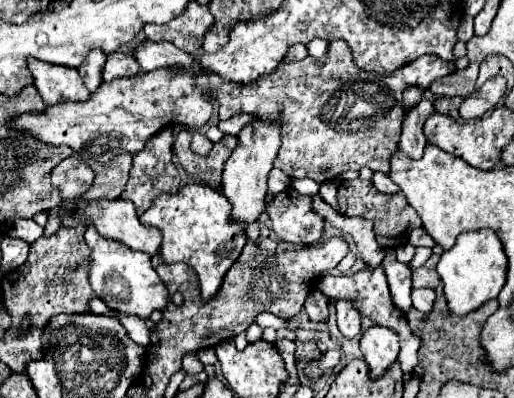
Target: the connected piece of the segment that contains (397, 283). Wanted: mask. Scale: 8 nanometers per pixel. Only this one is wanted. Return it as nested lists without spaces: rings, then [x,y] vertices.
[[[388,250],[384,260],[382,260],[382,268],[384,268],[384,274],[386,274],[388,284],[390,284],[392,300],[396,302],[396,306],[400,306],[400,310],[410,310],[412,308],[412,302],[410,302],[410,290],[412,290],[410,266],[398,262],[396,252]]]

